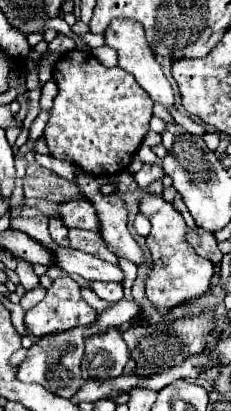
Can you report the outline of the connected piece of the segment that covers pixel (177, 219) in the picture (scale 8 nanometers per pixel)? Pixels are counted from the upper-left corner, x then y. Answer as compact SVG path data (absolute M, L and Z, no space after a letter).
M145 193L139 199L139 213L151 221L151 233L147 235L147 247L151 251L151 271L147 273L145 281L145 295L151 301L151 305L161 315L165 315L177 305L185 305L193 299L207 295L211 289L213 263L209 259L199 257L187 243L185 239L187 225L181 213L177 213L173 205L167 203L161 195L153 193Z

